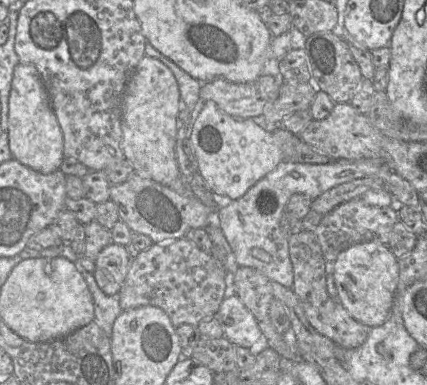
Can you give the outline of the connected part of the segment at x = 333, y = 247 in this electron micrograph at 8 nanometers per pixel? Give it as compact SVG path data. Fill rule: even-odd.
M355 198L338 205L324 215L313 232L325 260L335 262L339 253L357 243L376 241L388 246L390 233L398 219L398 214L392 206L372 206L360 198Z

